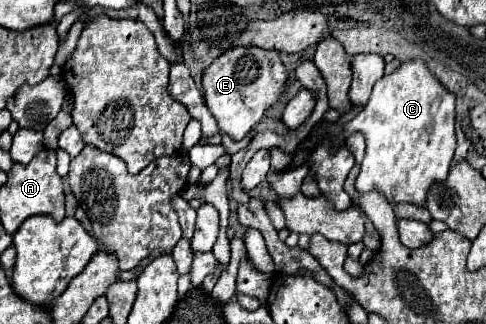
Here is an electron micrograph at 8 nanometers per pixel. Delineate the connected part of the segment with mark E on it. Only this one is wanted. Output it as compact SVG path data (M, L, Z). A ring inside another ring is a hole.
M248 45L234 47L216 57L202 73L202 95L218 123L220 133L230 135L234 141L242 141L252 125L262 119L264 111L278 101L286 77L286 67L276 51Z

